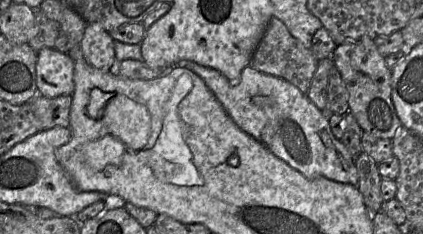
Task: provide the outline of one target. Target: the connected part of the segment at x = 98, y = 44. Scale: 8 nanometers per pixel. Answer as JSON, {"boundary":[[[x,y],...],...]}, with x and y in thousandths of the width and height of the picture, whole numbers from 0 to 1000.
{"boundary":[[[208,98],[191,171],[196,239],[215,282],[258,303],[277,256],[270,205],[272,171],[260,141],[229,98]]]}

